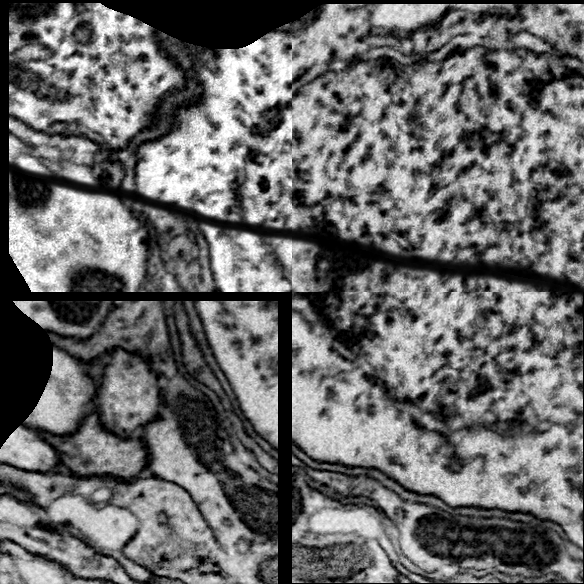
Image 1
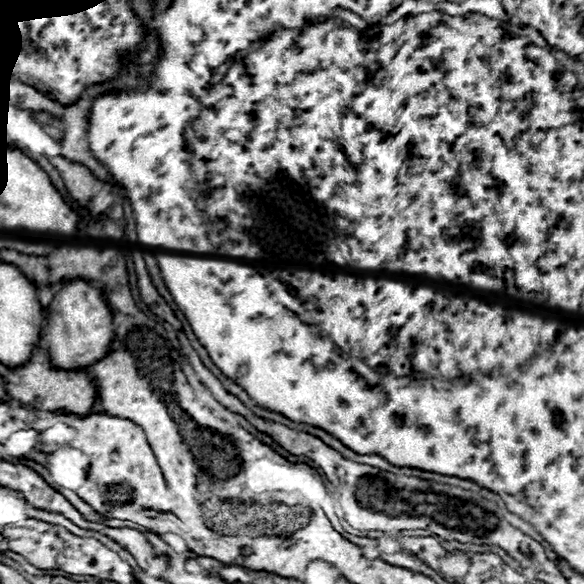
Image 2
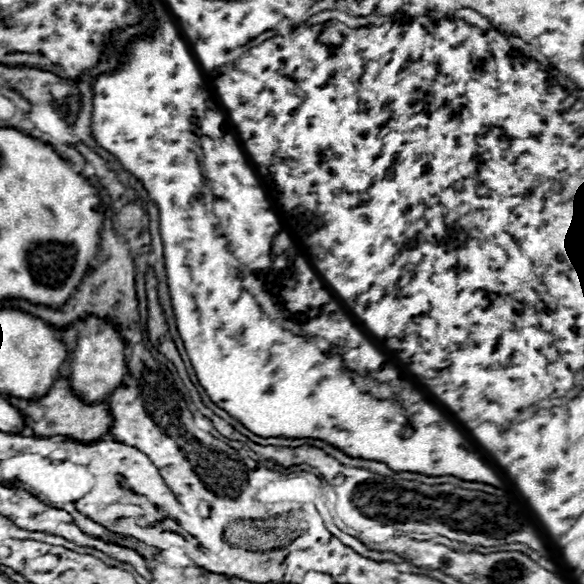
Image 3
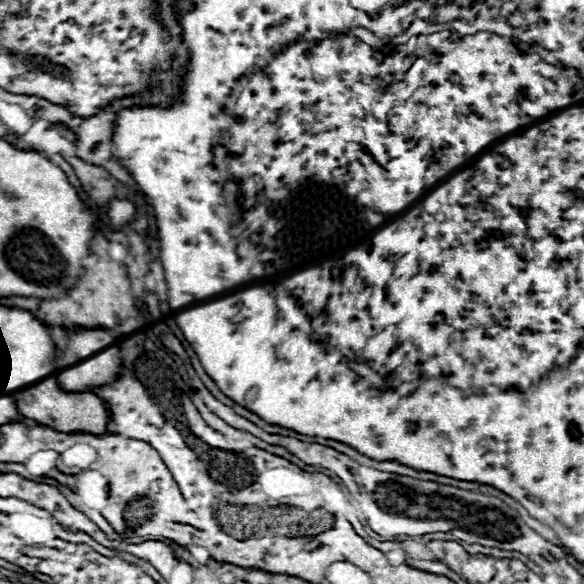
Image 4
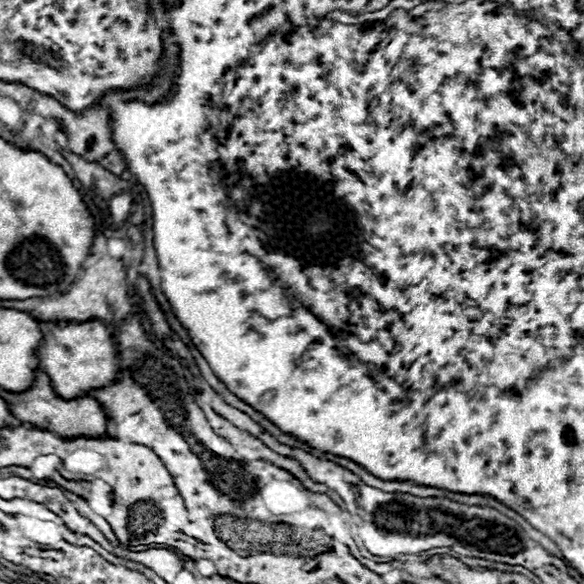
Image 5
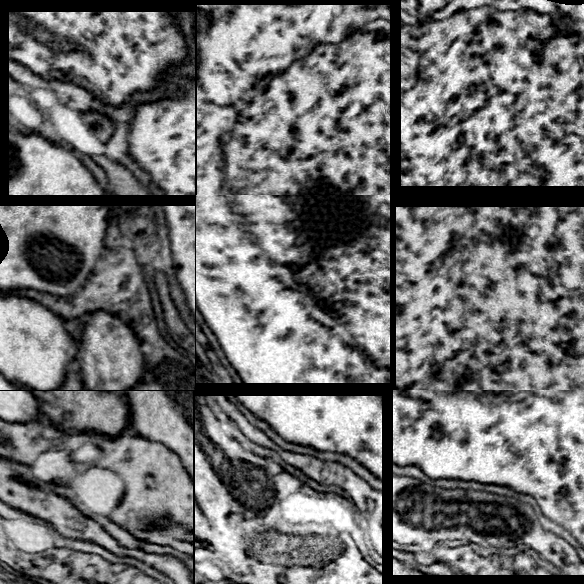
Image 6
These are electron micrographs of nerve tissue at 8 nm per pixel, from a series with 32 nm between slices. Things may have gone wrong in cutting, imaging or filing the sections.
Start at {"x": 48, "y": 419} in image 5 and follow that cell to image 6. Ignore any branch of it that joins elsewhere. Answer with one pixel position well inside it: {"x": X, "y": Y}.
{"x": 71, "y": 401}

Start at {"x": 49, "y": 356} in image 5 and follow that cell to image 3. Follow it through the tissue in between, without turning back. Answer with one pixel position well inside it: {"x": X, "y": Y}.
{"x": 99, "y": 365}

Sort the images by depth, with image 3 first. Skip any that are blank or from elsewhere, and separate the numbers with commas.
3, 1, 6, 2, 4, 5

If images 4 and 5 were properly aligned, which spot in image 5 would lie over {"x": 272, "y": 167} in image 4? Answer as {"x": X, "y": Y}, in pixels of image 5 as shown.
{"x": 255, "y": 153}

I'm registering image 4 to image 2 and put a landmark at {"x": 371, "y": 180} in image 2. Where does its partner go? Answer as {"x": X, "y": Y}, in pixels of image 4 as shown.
{"x": 399, "y": 176}

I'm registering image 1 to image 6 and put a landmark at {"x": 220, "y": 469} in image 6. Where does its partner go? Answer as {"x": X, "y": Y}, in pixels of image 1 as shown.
{"x": 234, "y": 498}

